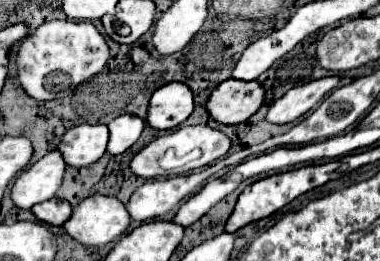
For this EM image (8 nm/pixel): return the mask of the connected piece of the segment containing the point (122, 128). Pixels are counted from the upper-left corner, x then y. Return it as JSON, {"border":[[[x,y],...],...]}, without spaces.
{"border":[[[123,114],[115,118],[107,128],[109,128],[107,154],[115,156],[115,154],[123,154],[137,142],[137,138],[145,128],[145,122],[133,114]]]}

